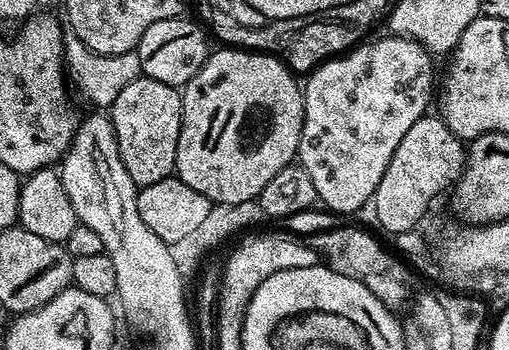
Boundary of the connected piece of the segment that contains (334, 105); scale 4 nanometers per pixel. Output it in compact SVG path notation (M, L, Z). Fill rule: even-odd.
M385 36L380 38L379 41L367 40L339 56L331 57L330 60L322 62L304 81L302 95L304 99L304 127L300 131L300 147L298 148L296 161L304 171L308 171L308 175L312 175L312 183L316 186L316 195L319 202L323 206L326 204L334 213L354 213L357 209L362 209L365 205L367 208L371 204L376 187L380 187L384 167L388 167L388 163L392 163L392 155L396 155L396 147L400 147L400 139L404 139L406 132L412 128L412 123L416 123L416 119L427 116L429 109L426 108L429 107L430 96L434 93L435 58L432 54L418 41L412 40L411 37Z

